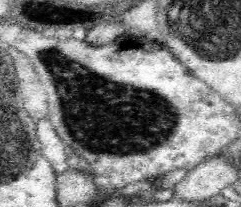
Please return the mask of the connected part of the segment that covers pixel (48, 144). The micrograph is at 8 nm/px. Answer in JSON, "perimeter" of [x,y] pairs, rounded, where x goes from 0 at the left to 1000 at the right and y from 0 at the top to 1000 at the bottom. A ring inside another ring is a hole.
{"perimeter":[[[203,560],[154,589],[154,667],[162,671],[174,739],[220,797],[232,841],[257,836],[278,807],[278,734],[286,729],[245,643],[220,614]]]}

